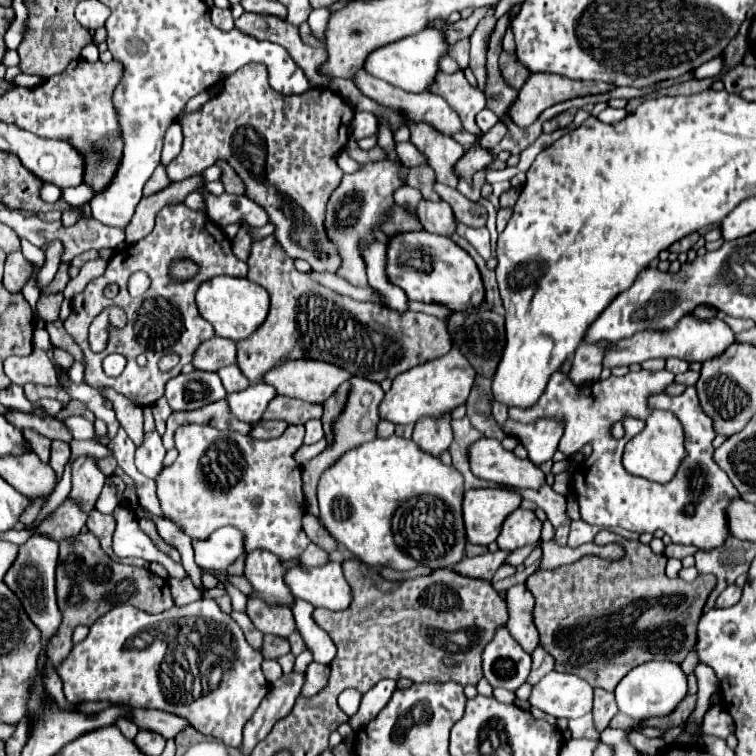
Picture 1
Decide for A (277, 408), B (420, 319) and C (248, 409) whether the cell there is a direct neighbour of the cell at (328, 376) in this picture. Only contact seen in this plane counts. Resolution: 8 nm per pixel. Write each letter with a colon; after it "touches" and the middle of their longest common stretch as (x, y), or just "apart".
A: touches (300, 399)
B: touches (311, 359)
C: touches (272, 386)

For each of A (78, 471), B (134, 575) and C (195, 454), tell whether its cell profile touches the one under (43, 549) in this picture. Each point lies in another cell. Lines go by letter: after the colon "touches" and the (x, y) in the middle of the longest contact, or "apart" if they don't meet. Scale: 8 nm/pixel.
A: apart
B: touches (56, 597)
C: apart

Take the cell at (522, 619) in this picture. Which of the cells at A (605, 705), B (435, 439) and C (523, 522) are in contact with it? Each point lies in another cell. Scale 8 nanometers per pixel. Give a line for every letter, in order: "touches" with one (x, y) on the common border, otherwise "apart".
A: apart
B: apart
C: apart

